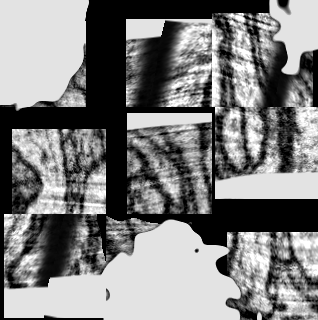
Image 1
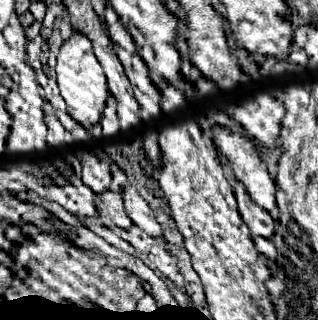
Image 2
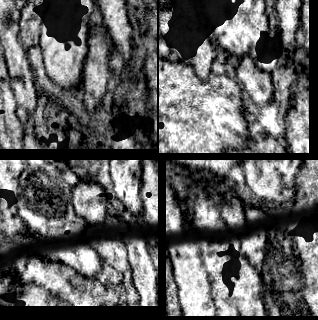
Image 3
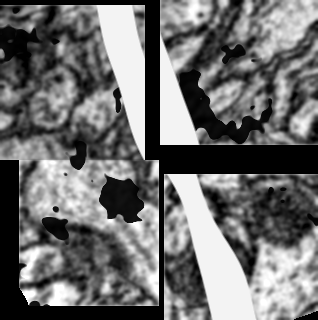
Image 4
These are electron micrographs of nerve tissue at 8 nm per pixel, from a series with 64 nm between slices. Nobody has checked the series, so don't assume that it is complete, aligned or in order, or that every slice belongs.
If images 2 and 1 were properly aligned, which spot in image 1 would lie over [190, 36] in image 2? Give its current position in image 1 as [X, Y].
[227, 57]

